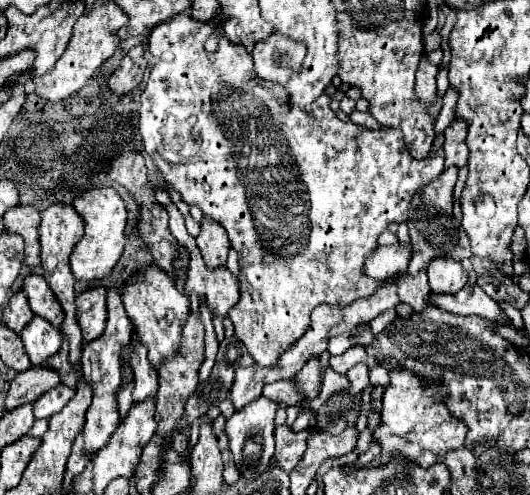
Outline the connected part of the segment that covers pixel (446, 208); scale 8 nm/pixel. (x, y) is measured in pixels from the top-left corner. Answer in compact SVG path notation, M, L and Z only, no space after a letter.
M450 166L446 168L436 180L430 180L424 184L412 198L410 212L408 212L408 232L414 244L414 258L410 262L410 274L418 272L418 268L426 268L430 260L434 258L454 258L454 260L464 260L470 258L470 242L466 232L462 230L460 222L452 216L452 204L454 204L454 184L458 178L458 168Z

